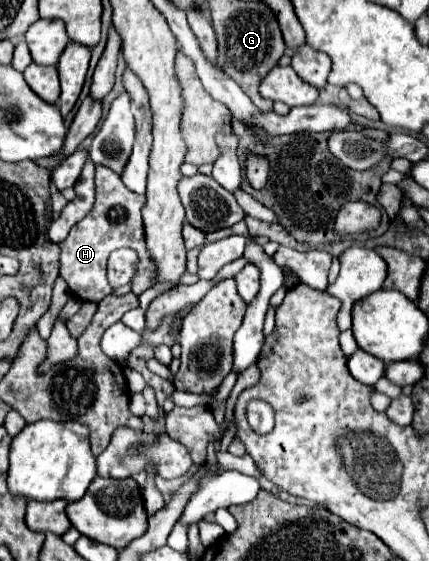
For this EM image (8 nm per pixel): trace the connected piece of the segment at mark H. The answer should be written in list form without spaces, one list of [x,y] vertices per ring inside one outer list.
[[[97,166],[93,210],[69,230],[63,242],[59,242],[61,248],[59,276],[65,278],[75,298],[101,302],[105,296],[113,292],[107,280],[107,258],[113,250],[119,248],[133,248],[139,254],[139,266],[131,280],[131,292],[141,294],[147,288],[151,288],[155,266],[149,260],[149,254],[145,250],[145,240],[143,240],[143,222],[141,222],[143,204],[145,204],[145,196],[127,190],[127,186],[121,182],[121,176],[117,176],[113,170],[105,166]]]

